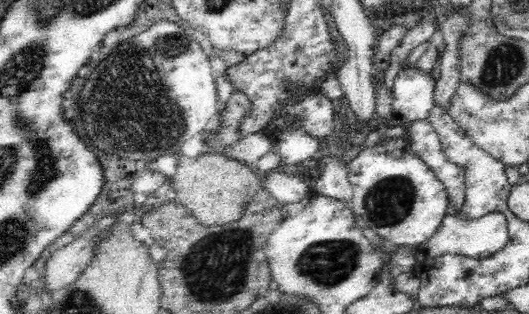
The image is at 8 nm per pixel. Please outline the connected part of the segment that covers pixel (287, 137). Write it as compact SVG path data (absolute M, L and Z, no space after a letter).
M302 126L292 132L282 132L278 138L278 150L282 156L282 163L286 165L301 165L306 159L312 160L312 156L319 149L321 140L310 136L310 133Z

